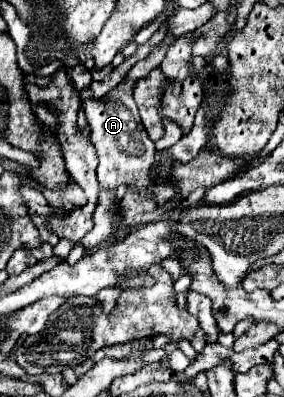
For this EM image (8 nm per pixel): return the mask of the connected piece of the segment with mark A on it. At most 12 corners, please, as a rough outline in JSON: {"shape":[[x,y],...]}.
{"shape":[[126,75],[96,101],[80,93],[98,183],[148,187],[154,141]]}

